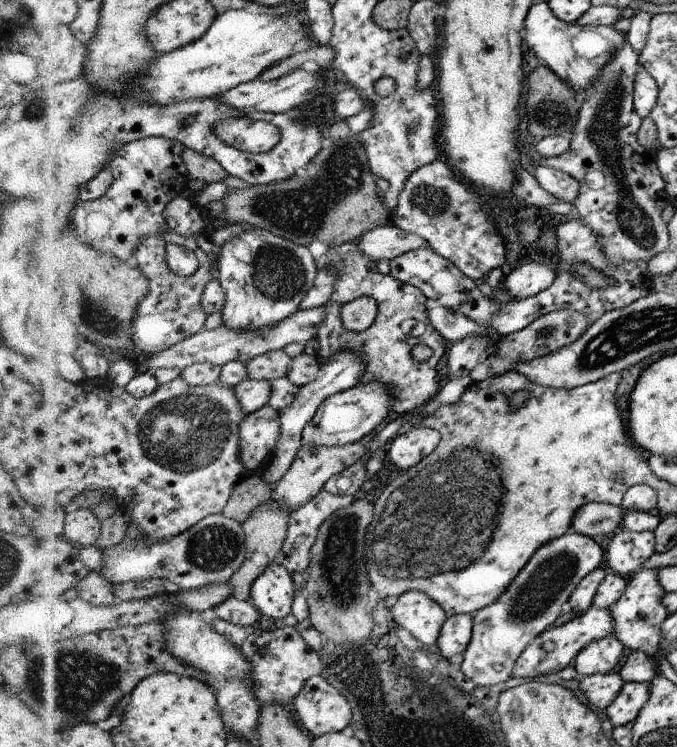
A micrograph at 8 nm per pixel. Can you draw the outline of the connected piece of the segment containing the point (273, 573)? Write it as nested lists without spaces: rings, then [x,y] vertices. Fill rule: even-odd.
[[[278,562],[271,564],[268,570],[253,584],[252,602],[272,618],[286,618],[293,614],[295,574],[286,565]]]

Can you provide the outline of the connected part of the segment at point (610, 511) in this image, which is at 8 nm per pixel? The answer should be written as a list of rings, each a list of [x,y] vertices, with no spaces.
[[[592,501],[582,508],[582,512],[578,512],[578,516],[574,516],[571,530],[594,538],[610,536],[620,529],[623,514],[621,506]]]

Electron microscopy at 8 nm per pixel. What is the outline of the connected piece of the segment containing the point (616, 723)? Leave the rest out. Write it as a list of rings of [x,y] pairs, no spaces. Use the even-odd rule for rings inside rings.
[[[626,682],[616,700],[605,708],[606,716],[614,728],[627,725],[637,718],[637,715],[641,712],[641,708],[645,706],[648,700],[648,683]]]

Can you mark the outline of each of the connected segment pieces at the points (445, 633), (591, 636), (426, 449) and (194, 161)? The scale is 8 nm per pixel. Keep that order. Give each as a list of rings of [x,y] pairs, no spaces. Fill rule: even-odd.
[[[461,614],[448,618],[441,628],[437,646],[441,655],[453,660],[455,654],[463,654],[473,636],[473,615]]]
[[[590,607],[584,614],[578,614],[573,620],[558,627],[550,628],[549,631],[538,635],[530,644],[522,651],[522,654],[516,659],[512,676],[516,678],[536,678],[536,676],[544,676],[544,674],[552,674],[552,672],[560,672],[566,666],[570,665],[572,658],[576,654],[594,641],[600,640],[602,637],[613,634],[613,617],[609,609],[599,609],[598,607]],[[545,642],[552,642],[554,648],[548,652],[544,648]]]
[[[428,427],[414,428],[393,438],[386,456],[398,470],[406,470],[432,453],[440,442],[439,431]]]
[[[187,148],[184,158],[194,179],[202,179],[211,184],[224,182],[231,175],[226,166],[217,158],[202,154],[197,150]]]

